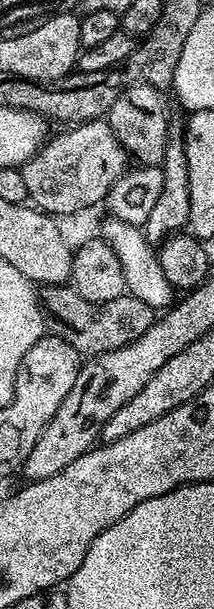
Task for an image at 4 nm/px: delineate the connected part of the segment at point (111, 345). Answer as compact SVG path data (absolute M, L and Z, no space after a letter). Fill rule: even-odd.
M71 285L45 286L42 291L42 307L57 332L81 356L91 357L130 345L146 329L150 329L154 318L153 308L138 301L138 297L127 293L114 297L114 301L91 303L86 297L78 297Z

